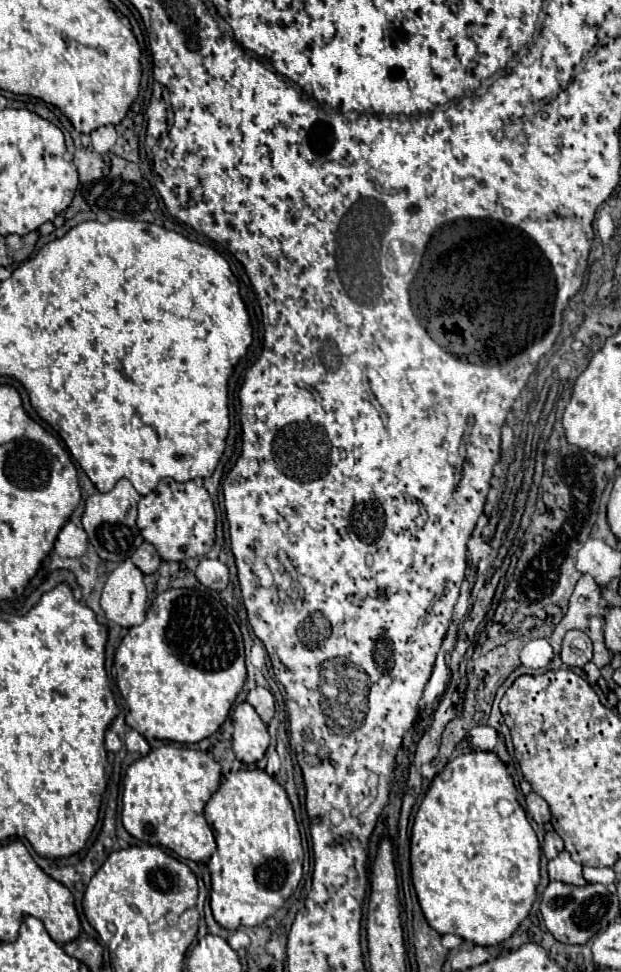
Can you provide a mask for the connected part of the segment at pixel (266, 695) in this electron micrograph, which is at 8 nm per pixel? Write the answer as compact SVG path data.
M257 686L257 688L249 690L247 702L257 710L257 714L261 716L261 720L265 724L269 724L269 720L273 718L273 696L271 696L271 692L267 688Z

